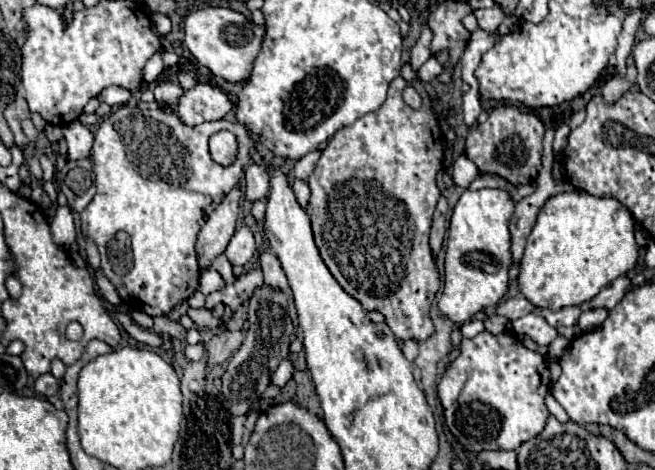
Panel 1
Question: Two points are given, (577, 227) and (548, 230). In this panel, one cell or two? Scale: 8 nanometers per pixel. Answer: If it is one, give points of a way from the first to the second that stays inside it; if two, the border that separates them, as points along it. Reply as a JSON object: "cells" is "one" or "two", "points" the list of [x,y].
{"cells":"one","points":[[564,231],[557,238]]}

